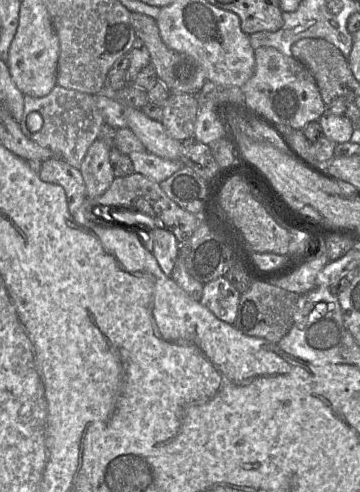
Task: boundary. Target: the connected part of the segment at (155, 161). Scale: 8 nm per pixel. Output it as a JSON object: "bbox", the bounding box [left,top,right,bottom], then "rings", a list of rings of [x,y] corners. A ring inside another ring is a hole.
{"bbox":[128,151,183,184],"rings":[[[148,151],[131,152],[128,156],[133,163],[136,173],[142,174],[158,184],[183,167],[180,159],[164,159]]]}

